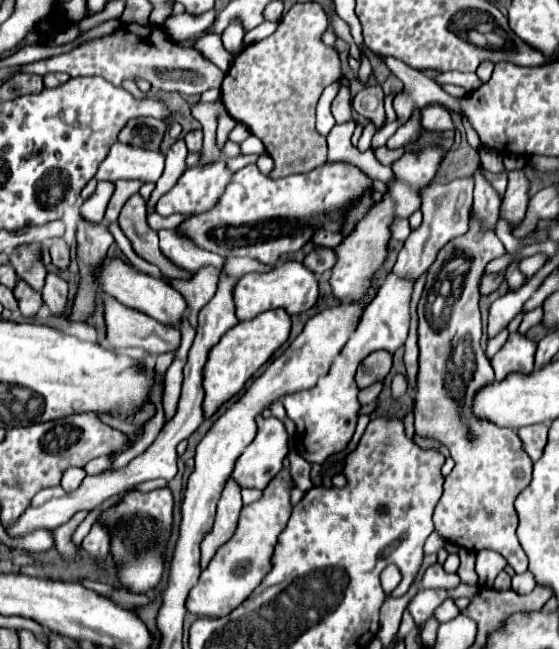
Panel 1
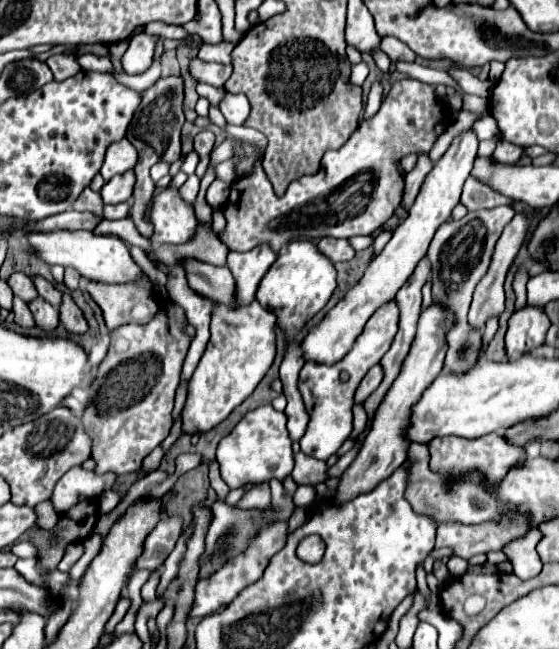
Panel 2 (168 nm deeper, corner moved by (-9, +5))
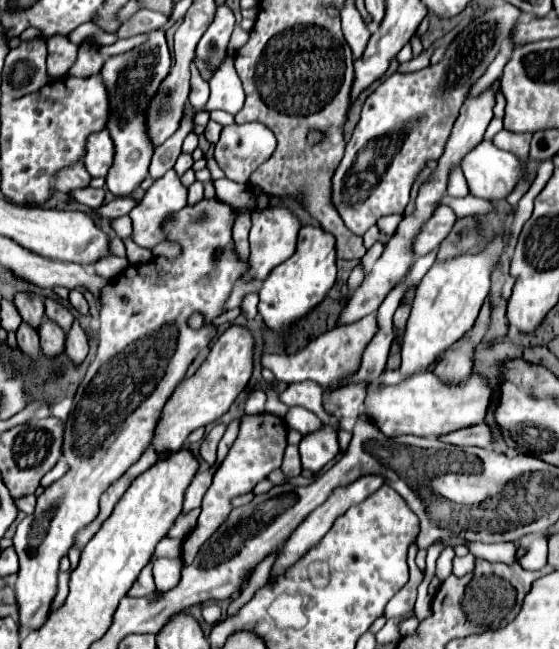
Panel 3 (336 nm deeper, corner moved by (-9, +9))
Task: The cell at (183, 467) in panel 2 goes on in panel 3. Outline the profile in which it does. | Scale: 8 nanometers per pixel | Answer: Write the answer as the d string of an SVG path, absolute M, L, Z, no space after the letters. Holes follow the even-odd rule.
M217 423L217 425L209 431L209 435L205 437L205 441L201 443L201 457L203 457L209 465L213 465L215 459L217 459L217 445L219 445L219 441L221 441L221 437L223 437L225 431L227 431L227 425L225 425L225 423Z

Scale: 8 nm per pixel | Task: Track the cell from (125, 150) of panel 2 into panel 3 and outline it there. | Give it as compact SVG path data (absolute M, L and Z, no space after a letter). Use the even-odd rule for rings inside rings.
M97 131L91 133L85 141L83 165L91 177L105 177L109 165L113 163L113 141L109 141L109 133Z

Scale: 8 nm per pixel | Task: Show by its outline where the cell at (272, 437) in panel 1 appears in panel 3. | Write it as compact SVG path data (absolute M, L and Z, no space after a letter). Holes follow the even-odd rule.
M261 413L261 415L251 415L245 417L239 429L239 437L235 439L235 443L231 445L225 461L221 463L221 467L217 469L215 477L213 477L213 485L209 487L209 491L203 497L203 505L201 505L201 515L197 519L197 525L189 531L189 535L183 539L183 565L191 565L195 555L199 553L201 545L223 525L223 521L229 517L229 513L233 511L231 499L243 493L253 491L253 487L263 481L271 471L281 467L281 457L283 451L287 447L287 425L281 417L273 417L269 413Z

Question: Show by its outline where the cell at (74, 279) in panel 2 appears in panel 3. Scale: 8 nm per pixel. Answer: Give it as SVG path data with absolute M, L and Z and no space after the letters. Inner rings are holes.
M76 289L70 290L69 291L69 302L82 315L90 315L88 303L84 295L80 291Z

